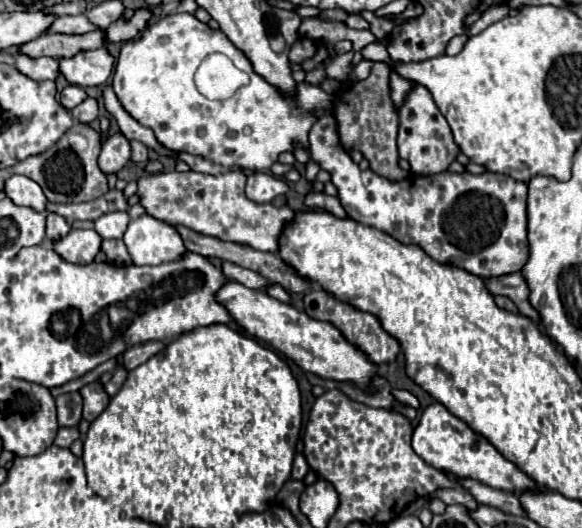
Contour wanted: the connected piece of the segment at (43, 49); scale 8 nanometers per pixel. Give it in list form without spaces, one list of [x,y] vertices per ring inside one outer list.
[[[91,31],[85,35],[63,35],[63,33],[47,33],[41,35],[39,39],[33,39],[29,43],[23,43],[19,47],[21,55],[29,57],[53,57],[53,59],[63,59],[63,57],[73,57],[79,51],[89,51],[89,49],[99,49],[103,47],[103,33]]]

